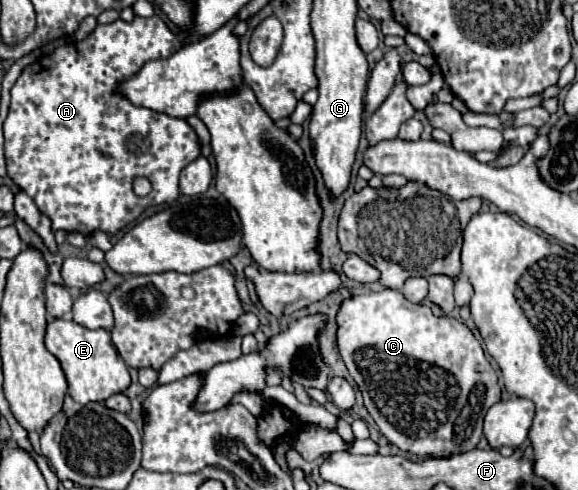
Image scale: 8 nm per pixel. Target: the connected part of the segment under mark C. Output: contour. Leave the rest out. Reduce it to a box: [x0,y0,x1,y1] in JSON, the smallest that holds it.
[335,288,501,460]

